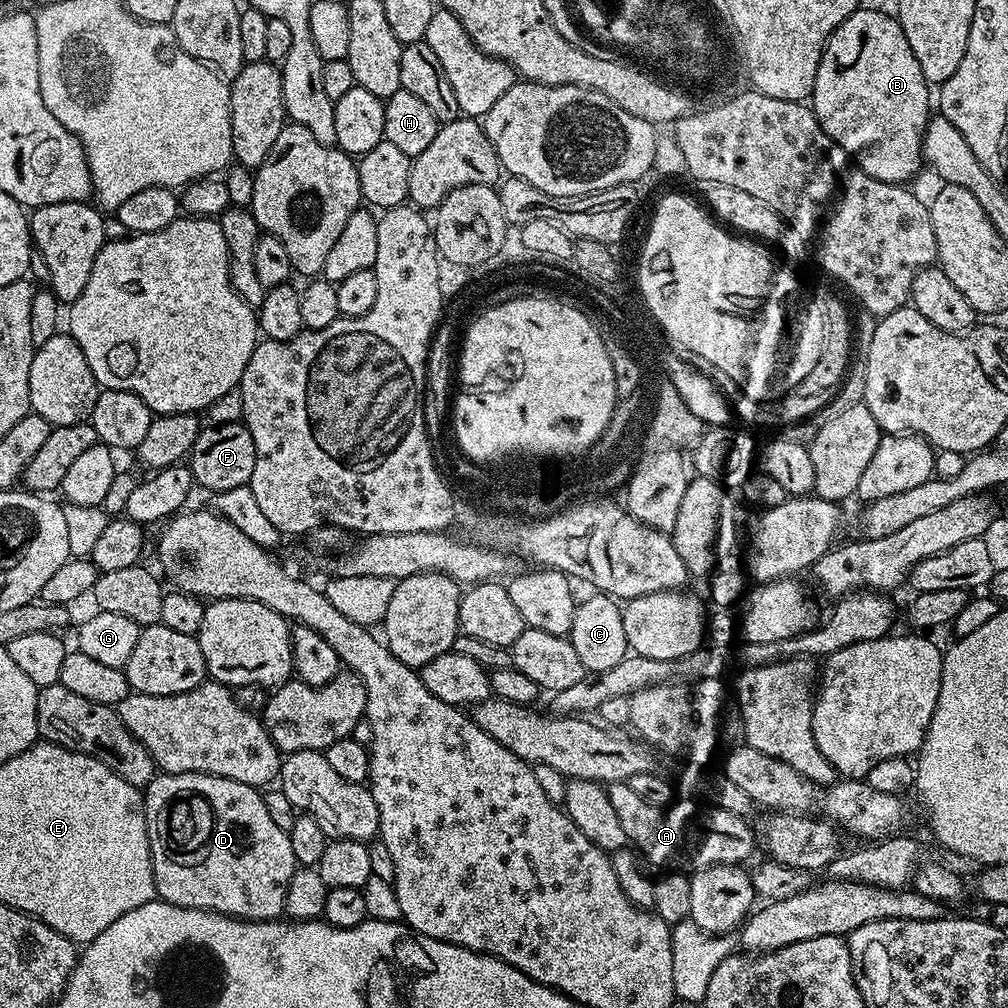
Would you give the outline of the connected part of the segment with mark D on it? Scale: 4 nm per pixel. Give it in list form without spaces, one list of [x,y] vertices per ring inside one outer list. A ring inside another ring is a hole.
[[[165,772],[157,774],[150,781],[148,787],[143,789],[144,813],[146,814],[146,826],[148,827],[148,841],[152,851],[152,869],[154,870],[154,886],[156,895],[161,900],[174,906],[183,908],[197,908],[207,912],[220,912],[223,916],[234,916],[237,920],[279,920],[284,916],[284,903],[286,902],[286,890],[290,886],[290,878],[298,867],[294,858],[294,850],[290,846],[290,838],[286,832],[278,830],[274,826],[270,814],[266,811],[266,802],[263,795],[257,789],[242,782],[234,782],[230,778],[211,776],[201,772]]]

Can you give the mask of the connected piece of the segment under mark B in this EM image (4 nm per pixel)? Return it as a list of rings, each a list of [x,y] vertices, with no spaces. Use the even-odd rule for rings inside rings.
[[[859,7],[832,31],[818,62],[810,107],[824,133],[846,150],[857,168],[875,180],[904,186],[924,164],[924,131],[930,119],[928,91],[930,85],[924,79],[922,66],[918,66],[918,58],[914,58],[914,50],[910,50],[910,42],[906,42],[906,34],[902,34],[900,21]]]

